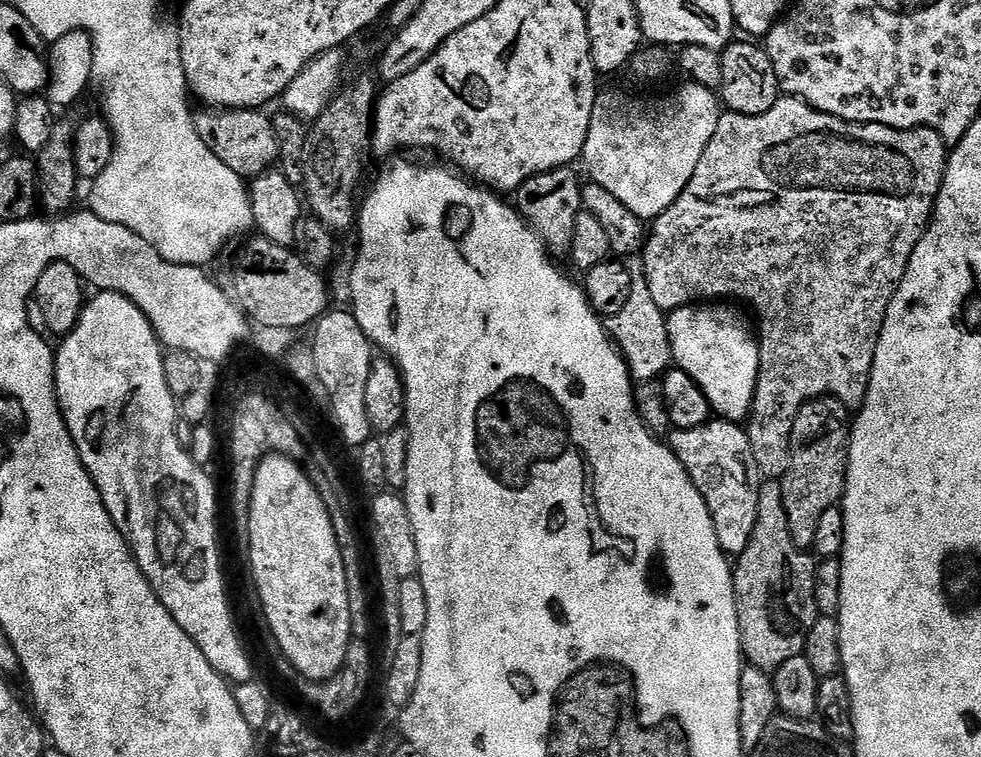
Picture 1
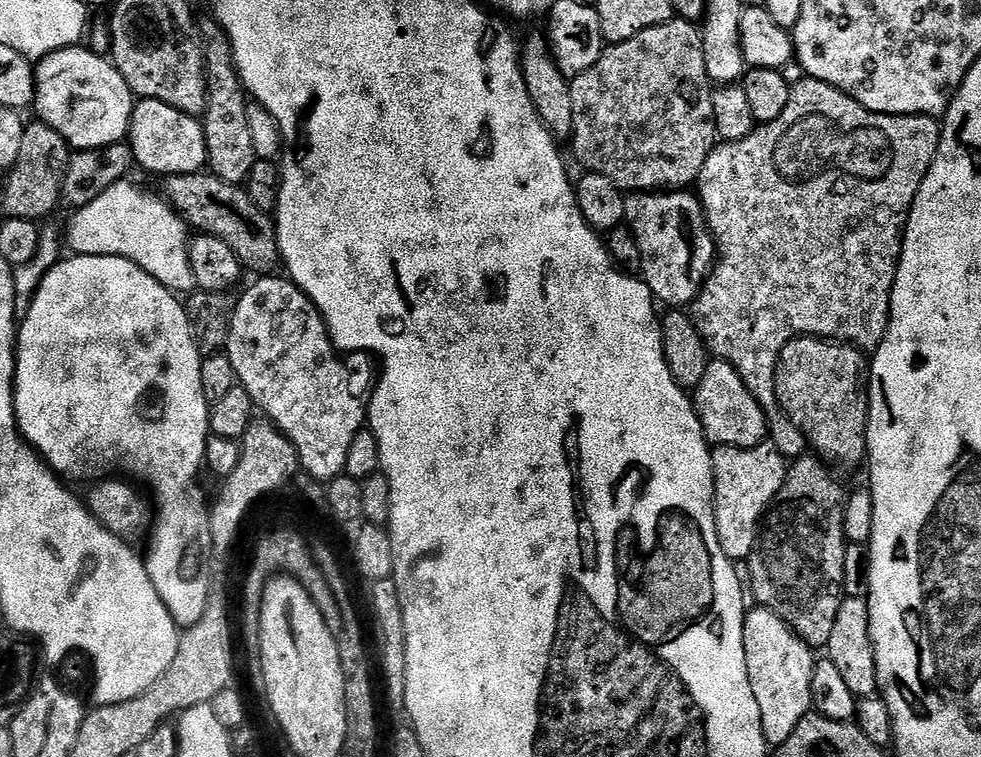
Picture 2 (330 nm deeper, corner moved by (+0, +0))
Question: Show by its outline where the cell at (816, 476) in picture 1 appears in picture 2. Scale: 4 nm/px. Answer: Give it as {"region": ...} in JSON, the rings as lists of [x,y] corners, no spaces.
{"region":[[[802,336],[790,341],[776,363],[776,393],[782,410],[802,430],[811,451],[829,465],[856,464],[868,451],[868,378],[870,364],[865,353],[852,347],[817,338]]]}

